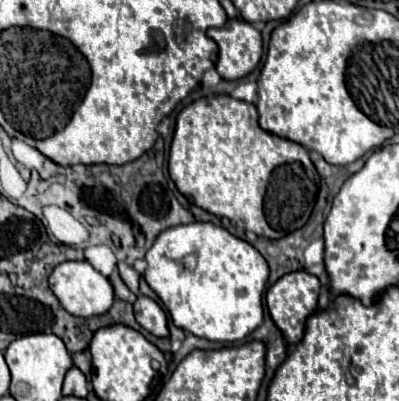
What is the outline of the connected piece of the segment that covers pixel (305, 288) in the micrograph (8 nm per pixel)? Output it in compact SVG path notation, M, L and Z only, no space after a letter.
M292 271L280 277L266 293L266 305L268 311L276 323L276 327L284 333L284 339L288 343L296 343L302 339L304 329L306 329L306 319L316 311L318 305L318 295L320 295L320 281L318 277L306 273L306 271Z

